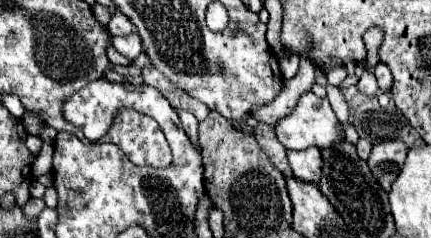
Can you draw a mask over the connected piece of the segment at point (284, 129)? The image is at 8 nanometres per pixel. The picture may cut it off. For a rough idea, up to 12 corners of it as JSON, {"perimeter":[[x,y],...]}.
{"perimeter":[[312,91],[276,125],[286,149],[330,149],[344,133]]}

